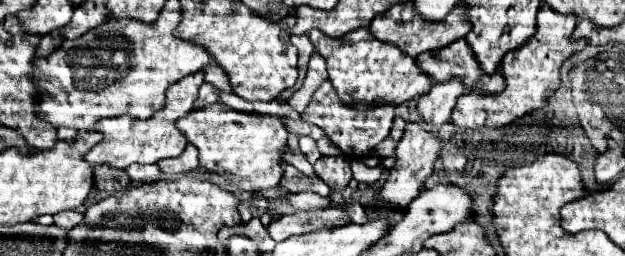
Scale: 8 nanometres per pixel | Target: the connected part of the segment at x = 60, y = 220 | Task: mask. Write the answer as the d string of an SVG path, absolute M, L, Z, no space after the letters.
M72 210L72 212L60 212L60 214L54 214L54 222L66 230L72 230L76 224L80 224L80 220L84 220L84 214Z

